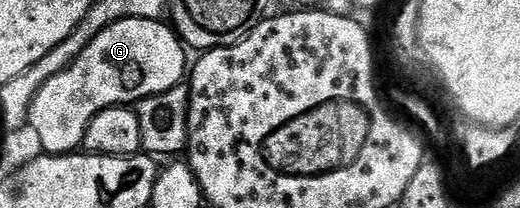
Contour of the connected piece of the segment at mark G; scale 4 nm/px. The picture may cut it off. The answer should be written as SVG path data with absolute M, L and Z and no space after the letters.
M120 18L118 22L111 23L107 28L103 28L103 32L99 32L99 36L95 36L95 40L91 40L91 44L87 44L87 48L83 48L83 52L79 52L79 56L74 62L68 66L63 72L59 72L59 76L51 76L51 80L47 80L47 84L43 84L43 88L39 88L39 92L35 96L35 100L31 104L31 112L29 113L28 129L37 133L37 138L41 141L41 150L46 154L71 154L74 153L84 143L85 133L87 132L87 124L91 124L91 120L99 112L103 112L112 106L129 106L142 102L145 98L155 96L159 92L167 92L171 88L182 85L183 79L187 74L187 62L185 66L186 47L180 38L177 37L177 31L172 25L166 24L164 21L155 18Z

